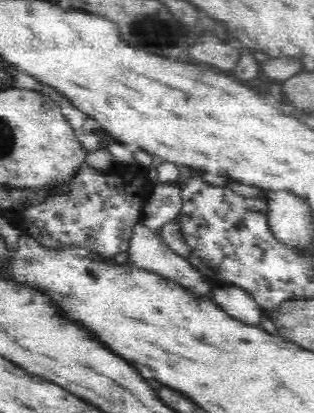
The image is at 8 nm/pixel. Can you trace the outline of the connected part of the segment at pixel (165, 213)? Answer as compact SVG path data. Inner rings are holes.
M177 181L154 183L143 206L141 224L160 231L164 224L175 219L182 209L182 188Z

